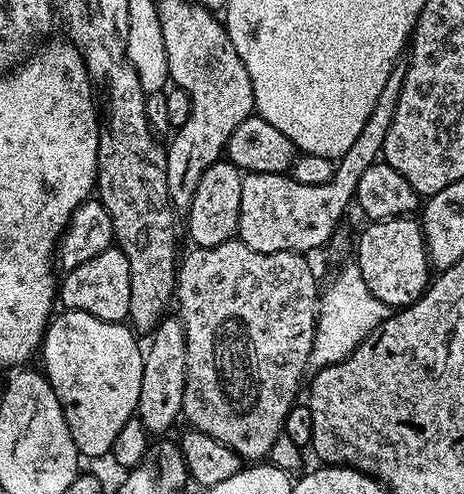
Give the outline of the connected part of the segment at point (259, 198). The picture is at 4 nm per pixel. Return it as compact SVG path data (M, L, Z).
M397 62L392 67L390 78L386 78L386 86L382 86L382 94L378 94L378 102L374 102L374 110L370 114L370 118L366 118L366 126L362 126L362 134L354 142L354 146L350 146L350 150L346 150L344 156L339 157L336 164L336 173L334 178L330 178L330 182L322 182L322 186L302 186L302 182L292 179L288 174L258 174L250 172L244 176L242 182L242 206L238 214L238 226L240 231L238 239L246 246L250 246L250 250L258 250L259 252L299 252L301 254L309 254L315 248L320 248L329 243L332 237L337 235L340 219L344 216L348 204L353 203L356 187L358 186L358 178L362 178L362 174L366 174L366 170L370 165L377 163L381 159L384 151L384 143L386 142L386 130L390 130L390 122L394 118L394 110L398 110L398 98L402 94L402 86L406 78L408 70L407 63Z

